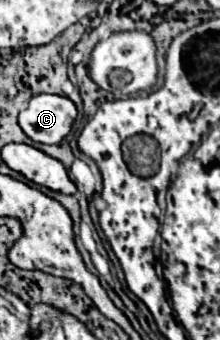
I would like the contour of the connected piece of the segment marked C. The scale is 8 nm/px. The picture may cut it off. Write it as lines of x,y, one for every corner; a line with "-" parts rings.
40,93
30,99
24,111
20,111
18,121
32,141
54,145
70,133
76,115
76,105
68,97

